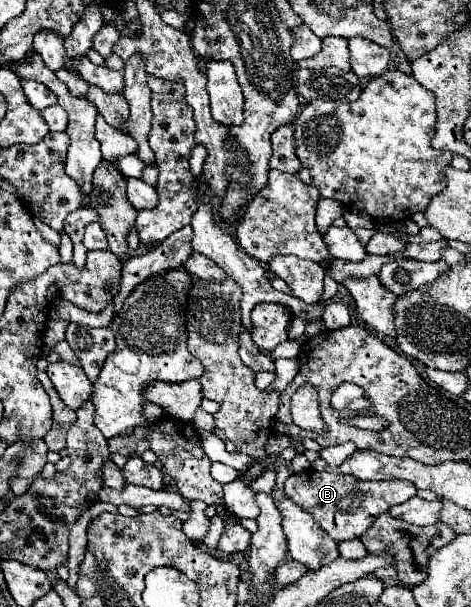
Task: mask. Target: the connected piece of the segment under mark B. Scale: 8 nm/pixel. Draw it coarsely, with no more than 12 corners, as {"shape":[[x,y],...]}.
{"shape":[[307,468],[285,494],[337,542],[359,538],[417,494],[407,480],[361,482]]}

